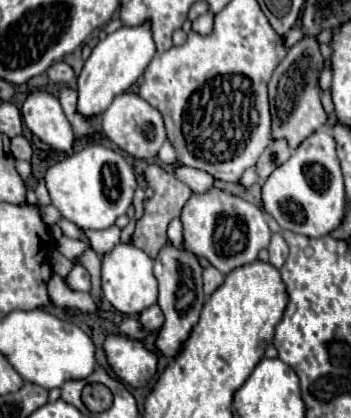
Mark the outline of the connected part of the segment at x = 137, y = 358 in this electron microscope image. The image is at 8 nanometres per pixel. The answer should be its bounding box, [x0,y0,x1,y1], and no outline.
[104,335,156,387]

